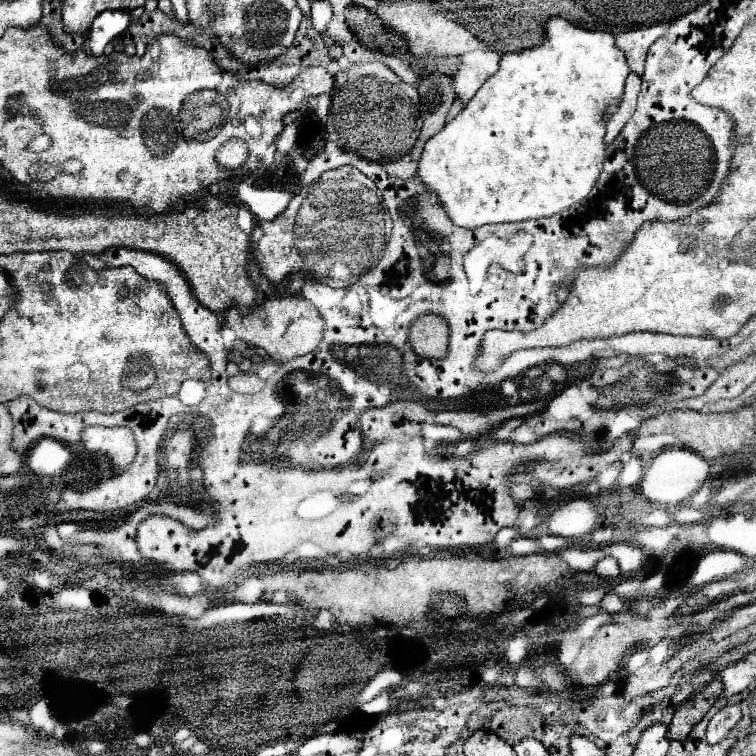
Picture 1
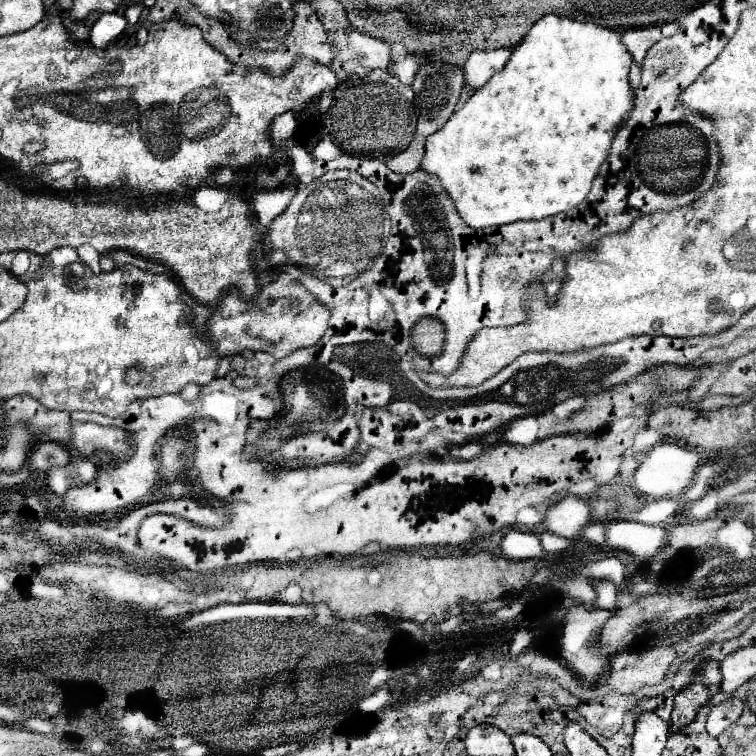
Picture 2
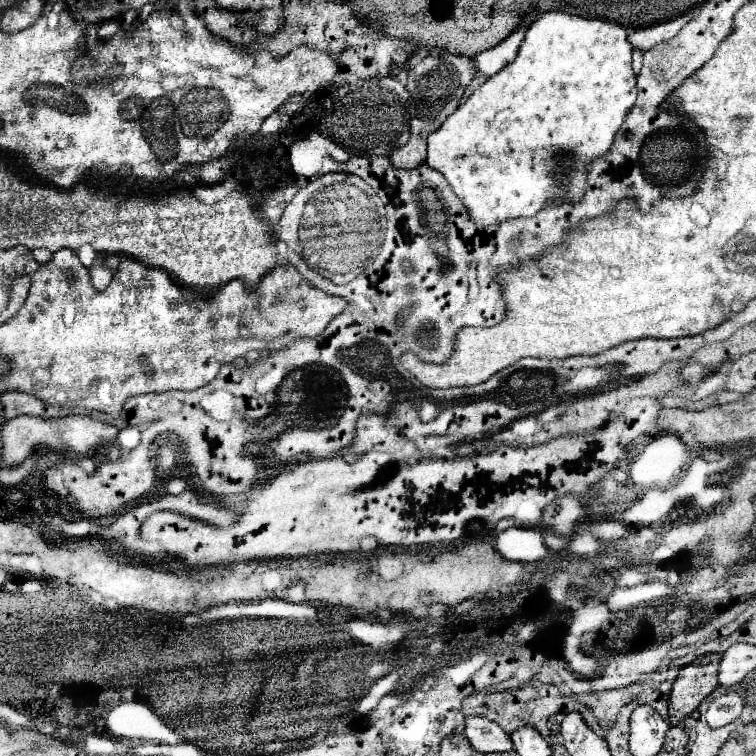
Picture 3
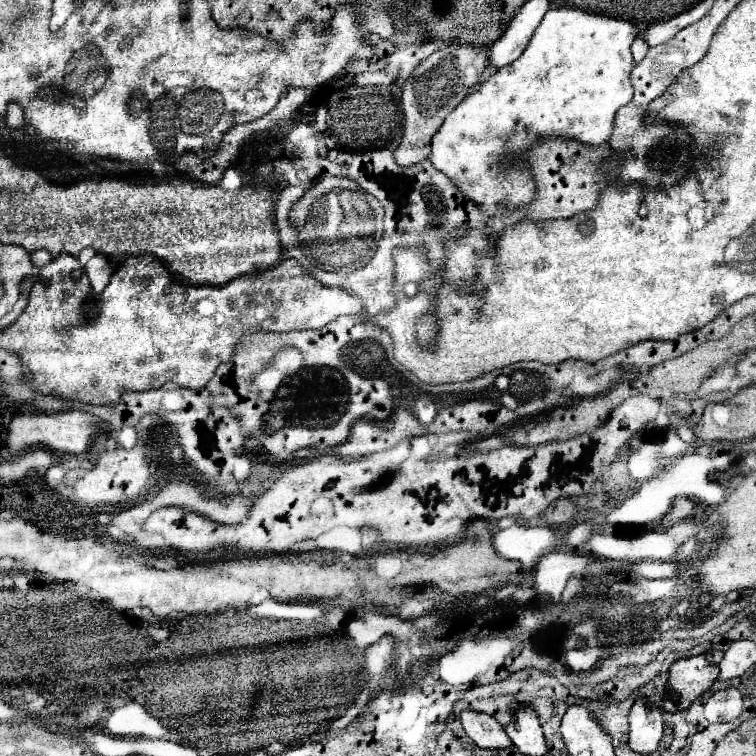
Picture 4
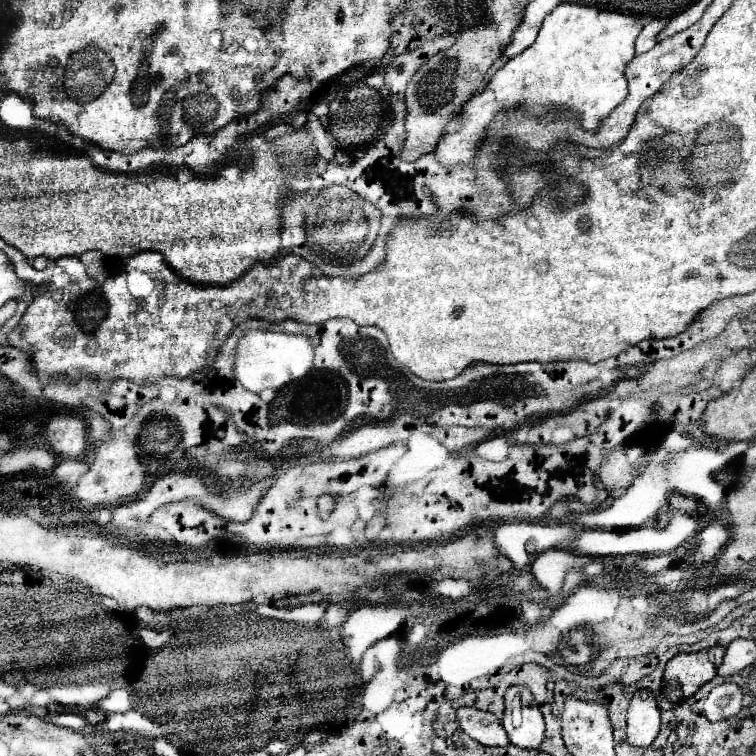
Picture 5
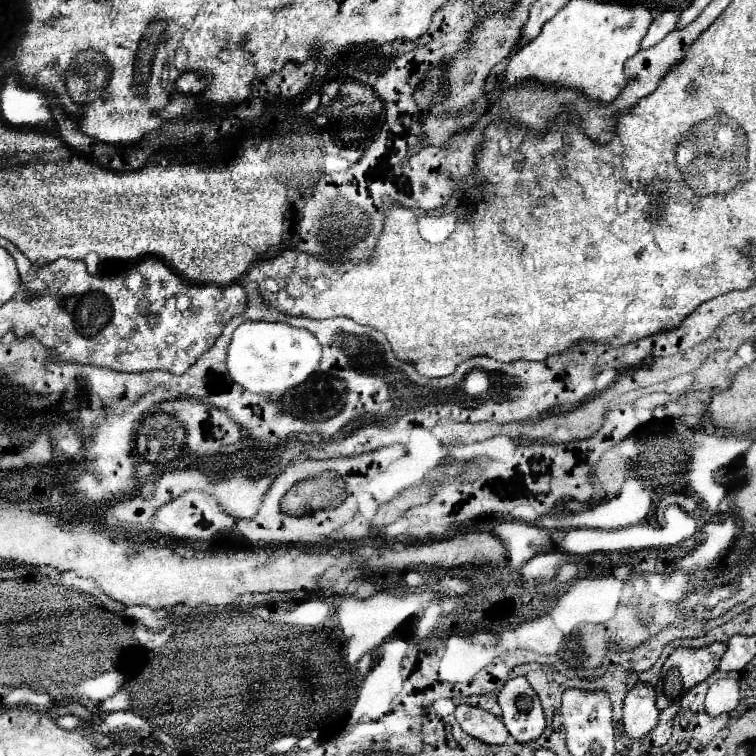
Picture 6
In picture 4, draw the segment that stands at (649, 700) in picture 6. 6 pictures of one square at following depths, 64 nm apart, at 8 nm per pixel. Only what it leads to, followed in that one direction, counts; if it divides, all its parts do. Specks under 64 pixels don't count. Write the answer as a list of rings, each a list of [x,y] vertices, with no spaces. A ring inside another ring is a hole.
[[[640,696],[630,708],[630,748],[638,754],[650,754],[656,750],[662,738],[662,712],[658,706],[650,704],[646,696]]]

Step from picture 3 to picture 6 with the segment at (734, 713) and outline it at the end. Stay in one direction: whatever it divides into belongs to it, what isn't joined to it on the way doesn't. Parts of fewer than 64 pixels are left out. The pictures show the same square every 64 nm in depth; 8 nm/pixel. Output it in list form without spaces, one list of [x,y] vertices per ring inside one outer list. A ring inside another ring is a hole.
[[[724,678],[710,684],[706,694],[706,710],[710,716],[718,716],[722,712],[732,712],[740,702],[738,680]]]

